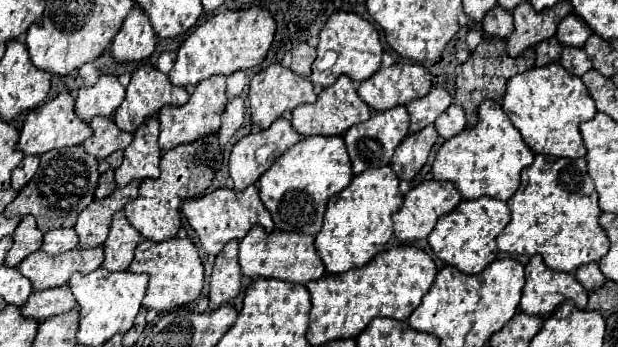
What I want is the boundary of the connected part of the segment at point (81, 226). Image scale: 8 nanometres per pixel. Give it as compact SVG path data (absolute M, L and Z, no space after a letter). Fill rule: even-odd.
M132 181L124 187L116 187L114 193L104 197L104 199L94 199L78 215L78 221L76 221L76 227L74 227L78 237L80 237L78 247L90 249L90 247L102 245L108 237L112 215L116 211L120 211L126 205L126 201L130 201L134 197L138 197L138 181Z

